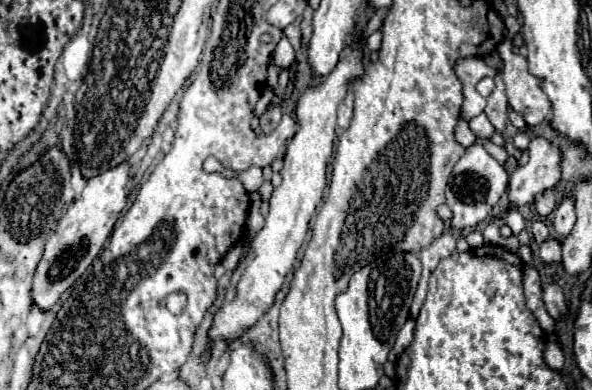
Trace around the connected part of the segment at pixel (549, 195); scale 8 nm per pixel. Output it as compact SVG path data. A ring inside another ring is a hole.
M545 191L539 199L537 199L537 211L541 217L547 217L553 209L555 209L555 193L553 191Z

